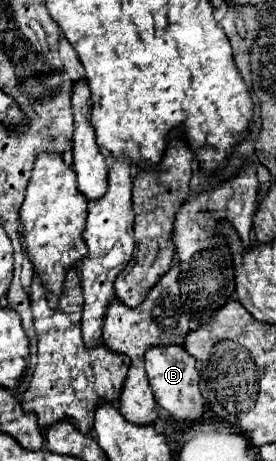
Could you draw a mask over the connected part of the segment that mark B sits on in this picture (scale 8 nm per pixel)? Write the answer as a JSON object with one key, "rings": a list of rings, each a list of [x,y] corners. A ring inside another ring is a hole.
{"rings":[[[159,346],[149,348],[145,354],[145,370],[149,384],[155,394],[155,402],[167,410],[175,420],[193,422],[203,414],[203,396],[199,390],[199,372],[195,368],[195,358],[183,346]]]}

